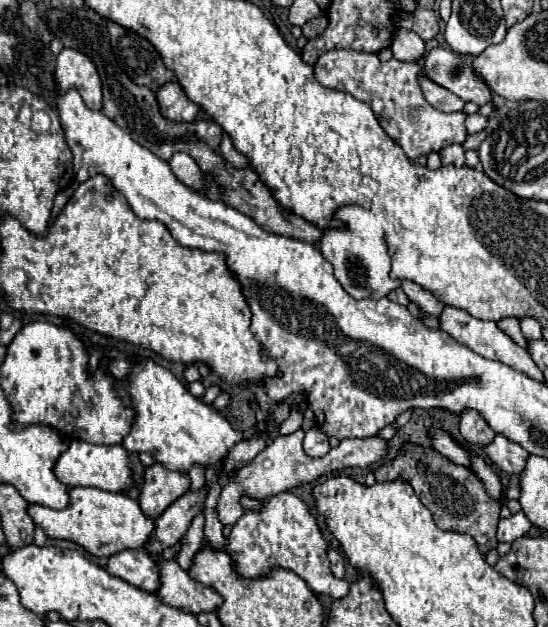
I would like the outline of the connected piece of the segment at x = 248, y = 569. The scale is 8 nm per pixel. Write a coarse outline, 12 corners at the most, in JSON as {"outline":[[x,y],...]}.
{"outline":[[292,492],[232,526],[234,572],[296,572],[314,594],[346,596],[324,534]]}

